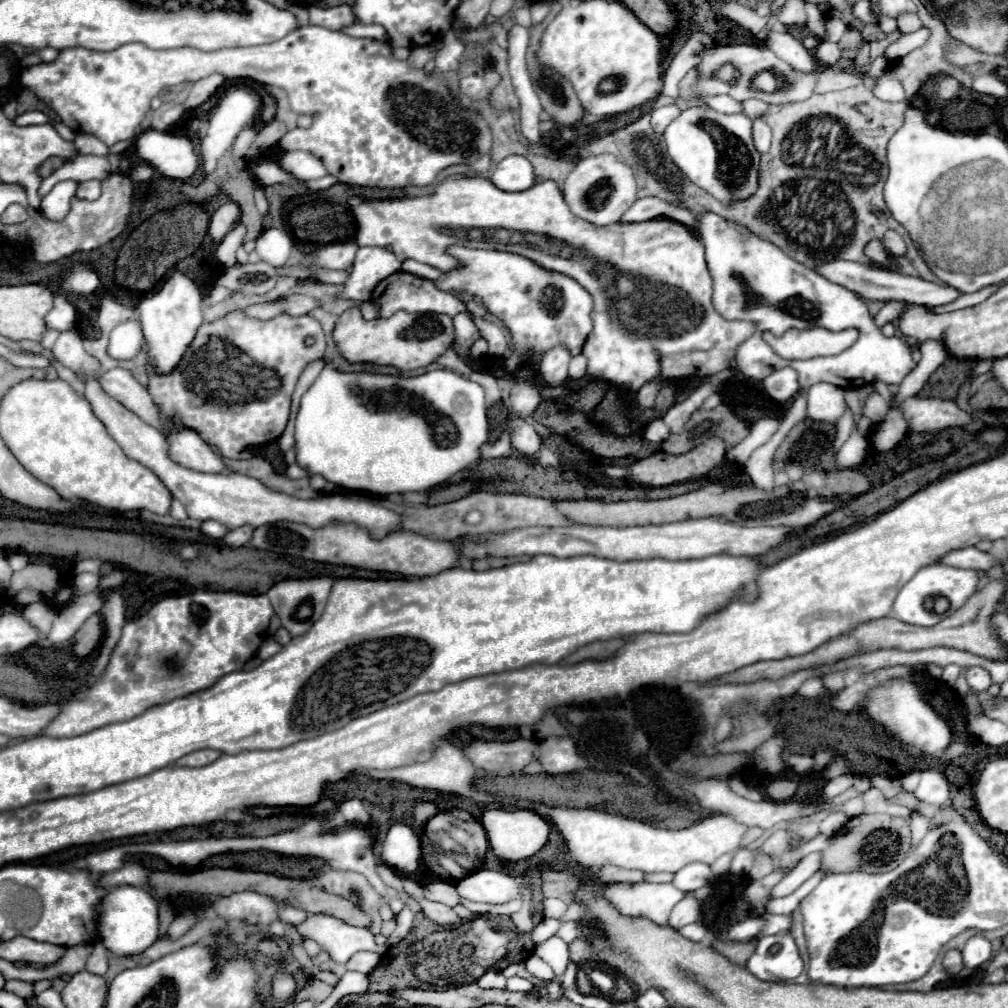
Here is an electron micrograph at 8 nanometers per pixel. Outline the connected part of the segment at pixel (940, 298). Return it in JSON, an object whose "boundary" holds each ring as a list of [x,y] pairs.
{"boundary":[[[830,261],[824,263],[816,269],[820,275],[824,275],[826,279],[844,285],[846,289],[854,291],[856,295],[870,299],[870,301],[906,301],[906,303],[914,303],[914,305],[926,305],[926,307],[936,307],[936,305],[946,305],[950,301],[956,299],[956,289],[948,287],[948,285],[936,285],[930,281],[924,281],[920,277],[910,277],[910,275],[902,275],[896,271],[888,271],[888,269],[878,269],[872,265],[864,265],[864,263],[854,263],[854,261]]]}

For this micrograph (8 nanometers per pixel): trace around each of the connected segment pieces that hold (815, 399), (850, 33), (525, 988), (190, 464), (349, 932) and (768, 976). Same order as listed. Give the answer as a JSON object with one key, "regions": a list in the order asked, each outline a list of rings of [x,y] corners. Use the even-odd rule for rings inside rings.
{"regions":[[[[816,383],[806,391],[808,417],[814,421],[836,423],[840,415],[846,411],[844,389],[828,383]]],[[[850,27],[838,44],[841,49],[842,57],[854,59],[858,51],[865,44],[865,40],[859,31]]],[[[508,977],[508,981],[506,981],[506,989],[528,993],[528,991],[532,989],[532,983],[526,981],[526,979],[522,979],[522,977]]],[[[180,429],[166,435],[168,441],[168,457],[176,461],[178,465],[202,471],[202,473],[228,473],[226,465],[222,463],[222,457],[206,445],[194,431]]],[[[310,915],[296,929],[300,935],[314,939],[336,963],[346,963],[354,953],[376,947],[374,935],[366,927],[352,927],[328,915]]],[[[790,933],[770,935],[758,939],[756,951],[748,959],[748,967],[754,967],[754,977],[760,981],[790,981],[804,971],[804,961]]]]}

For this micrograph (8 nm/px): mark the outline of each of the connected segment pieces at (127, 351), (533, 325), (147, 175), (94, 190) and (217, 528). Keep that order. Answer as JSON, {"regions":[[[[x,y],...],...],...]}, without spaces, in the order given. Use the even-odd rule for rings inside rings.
{"regions":[[[[130,319],[120,323],[116,329],[112,329],[106,351],[112,359],[128,361],[128,359],[134,359],[144,349],[146,349],[146,341],[140,329],[140,321]]],[[[450,247],[450,253],[462,267],[442,275],[436,281],[436,287],[442,291],[480,297],[488,311],[508,327],[514,351],[520,357],[536,359],[556,345],[568,347],[572,355],[582,351],[582,345],[592,331],[592,297],[576,281],[566,275],[546,271],[534,261],[512,253],[466,247]]],[[[134,161],[132,171],[130,171],[132,179],[138,181],[138,183],[148,183],[152,179],[152,173],[154,173],[154,169],[150,165],[142,165],[142,163],[136,163],[136,161]]],[[[100,181],[80,183],[78,185],[78,191],[76,191],[76,197],[82,197],[82,199],[98,199],[100,197]]],[[[204,521],[202,525],[202,533],[212,537],[212,539],[222,539],[226,533],[228,533],[228,527],[218,523],[218,521]]]]}

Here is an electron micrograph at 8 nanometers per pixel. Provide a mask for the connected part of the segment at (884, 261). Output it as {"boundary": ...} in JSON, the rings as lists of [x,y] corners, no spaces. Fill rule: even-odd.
{"boundary":[[[874,239],[874,241],[868,243],[866,255],[868,255],[872,261],[876,261],[878,267],[888,267],[888,265],[890,265],[890,259],[888,259],[888,255],[886,255],[886,249],[884,249],[884,245],[882,245],[878,239]]]}

